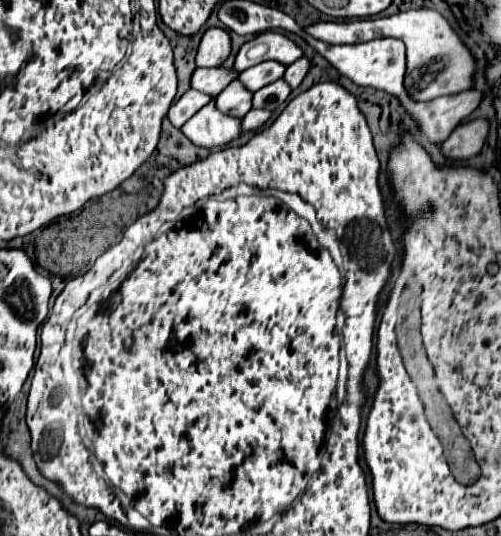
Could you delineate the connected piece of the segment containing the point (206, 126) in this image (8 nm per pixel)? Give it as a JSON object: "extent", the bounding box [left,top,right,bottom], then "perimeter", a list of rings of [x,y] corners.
{"extent":[181,101,241,149],"perimeter":[[[211,101],[207,107],[197,111],[181,131],[193,145],[213,149],[227,145],[241,135],[241,119],[221,113]]]}

